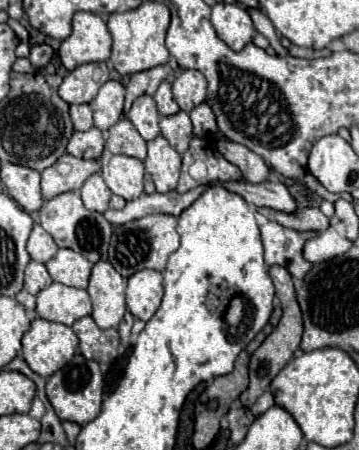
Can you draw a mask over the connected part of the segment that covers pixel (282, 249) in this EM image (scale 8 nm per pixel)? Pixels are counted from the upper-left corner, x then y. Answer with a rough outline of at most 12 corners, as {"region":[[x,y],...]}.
{"region":[[268,221],[260,227],[264,261],[302,279],[312,263],[304,243],[320,231]]}

